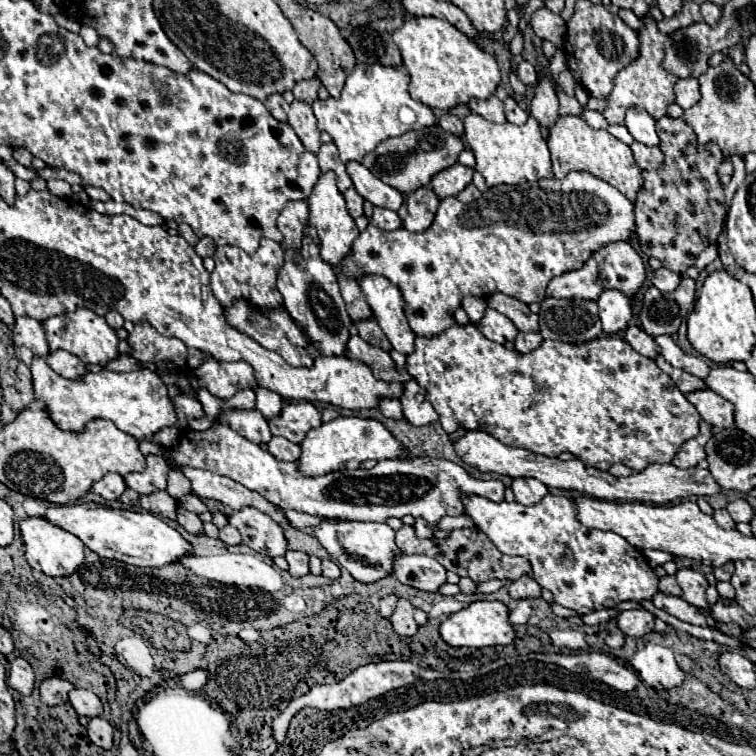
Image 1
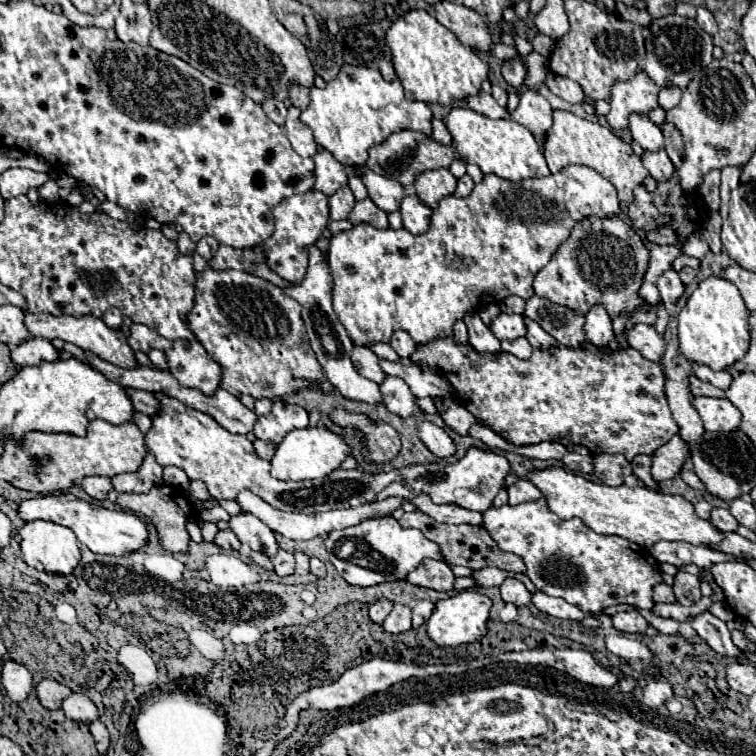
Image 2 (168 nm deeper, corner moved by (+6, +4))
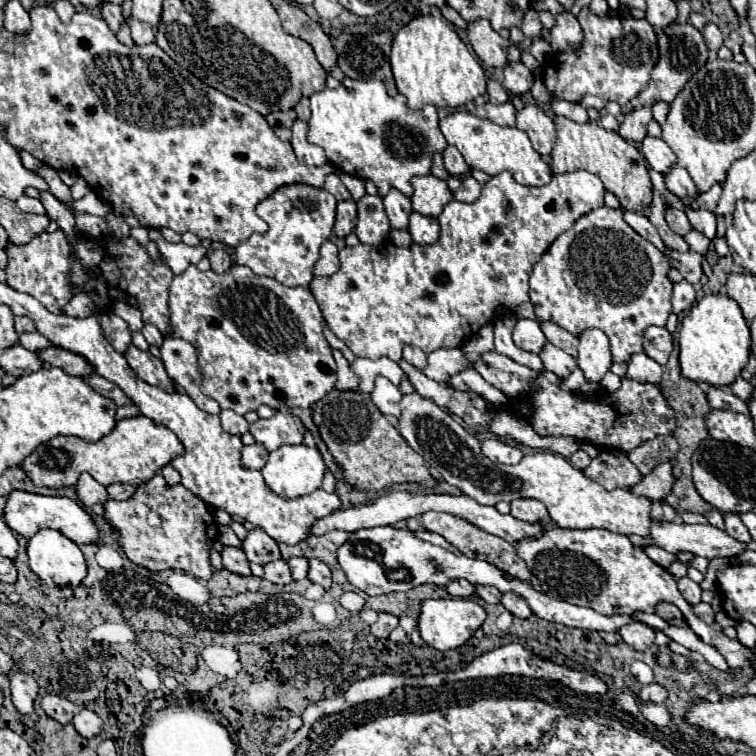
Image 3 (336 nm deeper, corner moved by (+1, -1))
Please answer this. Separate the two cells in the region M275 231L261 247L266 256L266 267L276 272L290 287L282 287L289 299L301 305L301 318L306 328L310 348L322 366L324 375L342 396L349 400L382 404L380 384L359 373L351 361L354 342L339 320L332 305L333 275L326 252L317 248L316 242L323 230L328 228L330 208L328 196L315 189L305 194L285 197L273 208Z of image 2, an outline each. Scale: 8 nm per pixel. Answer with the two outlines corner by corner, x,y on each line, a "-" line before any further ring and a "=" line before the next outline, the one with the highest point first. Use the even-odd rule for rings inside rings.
312,189
305,194
285,197
273,208
273,217
275,231
261,245
266,256
266,267
276,272
286,283
301,281
308,270
308,247
316,244
323,230
328,228
330,221
328,196
=
316,244
310,245
308,247
308,270
305,277
302,277
301,281
292,283
290,287
282,287
282,292
289,299
301,305
301,318
306,328
306,337
329,383
333,384
333,387
349,400
382,404
380,384
366,378
352,364
351,352
354,342
351,341
351,337
333,309
333,275
326,252
317,248

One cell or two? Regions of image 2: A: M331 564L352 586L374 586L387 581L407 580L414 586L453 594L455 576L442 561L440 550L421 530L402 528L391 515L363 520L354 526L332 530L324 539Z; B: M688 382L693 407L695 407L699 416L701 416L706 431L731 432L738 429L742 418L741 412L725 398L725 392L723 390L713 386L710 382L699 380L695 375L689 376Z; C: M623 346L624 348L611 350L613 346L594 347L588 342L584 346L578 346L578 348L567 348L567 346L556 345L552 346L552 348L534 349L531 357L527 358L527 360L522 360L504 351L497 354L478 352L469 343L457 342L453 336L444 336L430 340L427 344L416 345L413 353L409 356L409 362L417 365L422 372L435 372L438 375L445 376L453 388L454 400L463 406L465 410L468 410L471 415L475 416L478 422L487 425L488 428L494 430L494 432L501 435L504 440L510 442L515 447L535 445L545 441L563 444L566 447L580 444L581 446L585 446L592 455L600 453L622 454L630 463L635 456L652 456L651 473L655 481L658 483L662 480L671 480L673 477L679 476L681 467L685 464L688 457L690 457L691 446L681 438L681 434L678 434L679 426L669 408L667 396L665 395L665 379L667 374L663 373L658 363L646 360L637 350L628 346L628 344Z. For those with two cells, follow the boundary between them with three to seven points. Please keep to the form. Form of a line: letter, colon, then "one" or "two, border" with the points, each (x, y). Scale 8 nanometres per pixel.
A: two, border (441, 560), (433, 557), (424, 558), (405, 579)
B: two, border (692, 397), (695, 395), (724, 397)
C: two, border (677, 433), (663, 443), (652, 455)

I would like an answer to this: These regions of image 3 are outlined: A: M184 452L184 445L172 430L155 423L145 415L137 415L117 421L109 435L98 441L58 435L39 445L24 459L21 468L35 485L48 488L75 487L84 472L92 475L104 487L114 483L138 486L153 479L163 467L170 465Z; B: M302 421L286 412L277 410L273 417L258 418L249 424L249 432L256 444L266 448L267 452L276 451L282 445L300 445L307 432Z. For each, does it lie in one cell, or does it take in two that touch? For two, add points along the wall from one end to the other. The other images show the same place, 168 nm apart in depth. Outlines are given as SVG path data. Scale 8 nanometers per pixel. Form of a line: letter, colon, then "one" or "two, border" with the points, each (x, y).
A: one
B: one

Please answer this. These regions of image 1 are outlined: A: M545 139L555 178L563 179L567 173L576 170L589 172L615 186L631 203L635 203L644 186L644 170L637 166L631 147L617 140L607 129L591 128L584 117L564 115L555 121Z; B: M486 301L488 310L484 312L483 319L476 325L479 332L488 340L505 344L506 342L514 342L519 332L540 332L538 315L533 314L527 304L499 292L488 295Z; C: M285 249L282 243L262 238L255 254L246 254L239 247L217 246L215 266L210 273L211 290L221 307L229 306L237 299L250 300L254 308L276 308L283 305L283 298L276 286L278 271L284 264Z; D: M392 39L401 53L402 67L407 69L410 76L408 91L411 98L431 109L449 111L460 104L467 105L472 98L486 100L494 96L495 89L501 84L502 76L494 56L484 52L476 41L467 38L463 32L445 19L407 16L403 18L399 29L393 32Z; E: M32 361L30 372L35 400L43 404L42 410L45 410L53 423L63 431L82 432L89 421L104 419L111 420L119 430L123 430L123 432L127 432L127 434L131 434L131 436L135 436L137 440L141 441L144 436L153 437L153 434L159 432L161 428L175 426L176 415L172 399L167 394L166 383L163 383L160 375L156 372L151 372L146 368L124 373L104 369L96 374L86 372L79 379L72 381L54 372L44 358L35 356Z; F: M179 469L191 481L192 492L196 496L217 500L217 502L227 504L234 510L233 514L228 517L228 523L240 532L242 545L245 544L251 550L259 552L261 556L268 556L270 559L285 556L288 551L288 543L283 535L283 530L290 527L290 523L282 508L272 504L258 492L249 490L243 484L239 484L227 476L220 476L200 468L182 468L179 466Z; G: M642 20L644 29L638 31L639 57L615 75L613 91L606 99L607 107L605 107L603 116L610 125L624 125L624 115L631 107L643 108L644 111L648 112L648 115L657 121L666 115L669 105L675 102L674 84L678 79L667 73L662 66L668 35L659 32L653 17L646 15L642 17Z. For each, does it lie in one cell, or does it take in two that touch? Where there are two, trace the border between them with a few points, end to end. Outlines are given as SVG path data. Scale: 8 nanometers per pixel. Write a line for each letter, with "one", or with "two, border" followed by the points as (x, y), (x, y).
A: one
B: two, border (488, 308), (491, 307), (502, 313), (520, 331)
C: one
D: one
E: one
F: two, border (234, 511), (247, 506), (257, 507), (269, 515), (283, 529)
G: one

